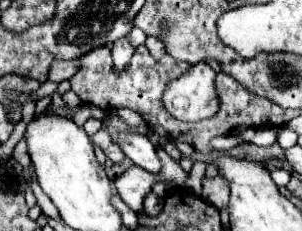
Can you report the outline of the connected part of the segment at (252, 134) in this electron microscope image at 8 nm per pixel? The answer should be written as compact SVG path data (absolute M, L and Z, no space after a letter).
M247 128L242 132L236 132L236 136L242 138L246 143L253 143L257 146L269 146L276 142L277 135L273 128Z

